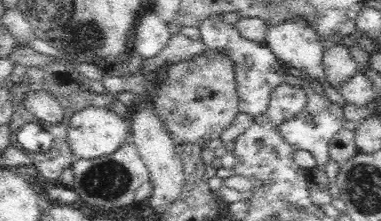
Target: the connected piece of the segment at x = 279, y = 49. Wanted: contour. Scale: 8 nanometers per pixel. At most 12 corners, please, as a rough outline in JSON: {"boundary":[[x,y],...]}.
{"boundary":[[306,20],[270,26],[263,40],[284,67],[321,84],[326,46]]}

